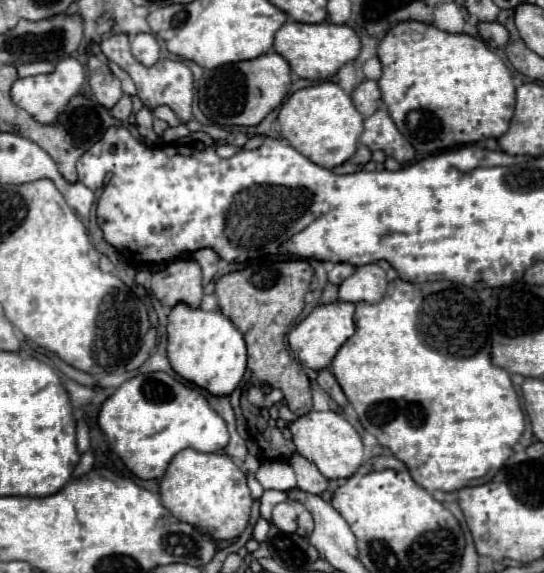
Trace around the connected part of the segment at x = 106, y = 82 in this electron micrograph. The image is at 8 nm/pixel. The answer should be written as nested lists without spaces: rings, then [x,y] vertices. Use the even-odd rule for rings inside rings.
[[[98,58],[88,60],[88,84],[90,84],[90,90],[92,90],[94,98],[104,108],[112,108],[122,96],[120,80]]]

